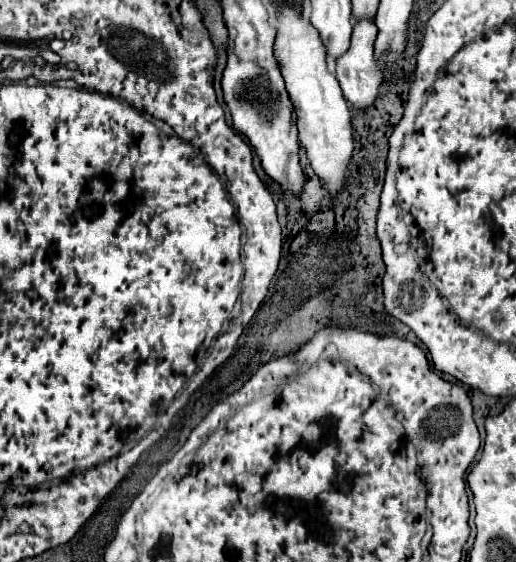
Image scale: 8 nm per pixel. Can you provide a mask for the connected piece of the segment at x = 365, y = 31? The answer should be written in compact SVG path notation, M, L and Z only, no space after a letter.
M358 20L352 26L352 36L350 36L350 48L346 50L344 56L336 60L336 80L340 82L340 88L344 92L344 98L352 102L354 108L368 108L374 104L378 96L378 88L382 82L382 68L386 62L386 52L378 58L374 56L374 40L376 40L378 28L374 20Z

